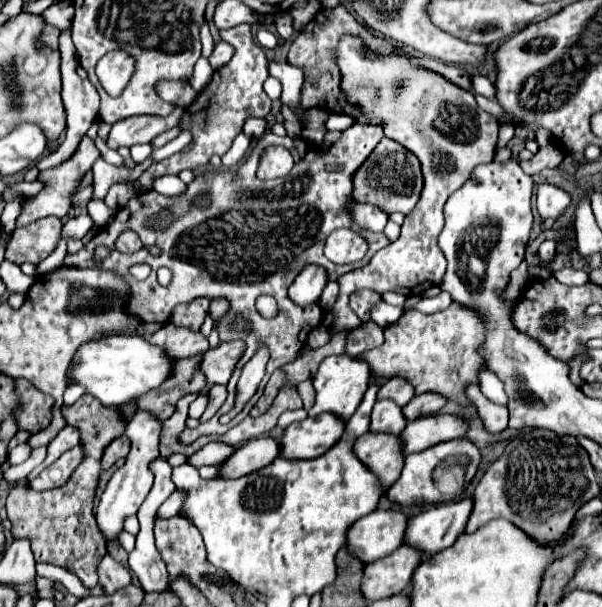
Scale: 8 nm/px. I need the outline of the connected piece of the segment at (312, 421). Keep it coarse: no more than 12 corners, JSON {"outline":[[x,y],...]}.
{"outline":[[330,413],[284,429],[280,457],[316,459],[342,435]]}

